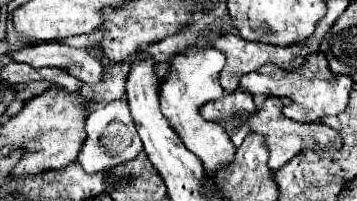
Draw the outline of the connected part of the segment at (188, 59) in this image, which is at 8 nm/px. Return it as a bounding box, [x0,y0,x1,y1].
[160,18,236,174]

